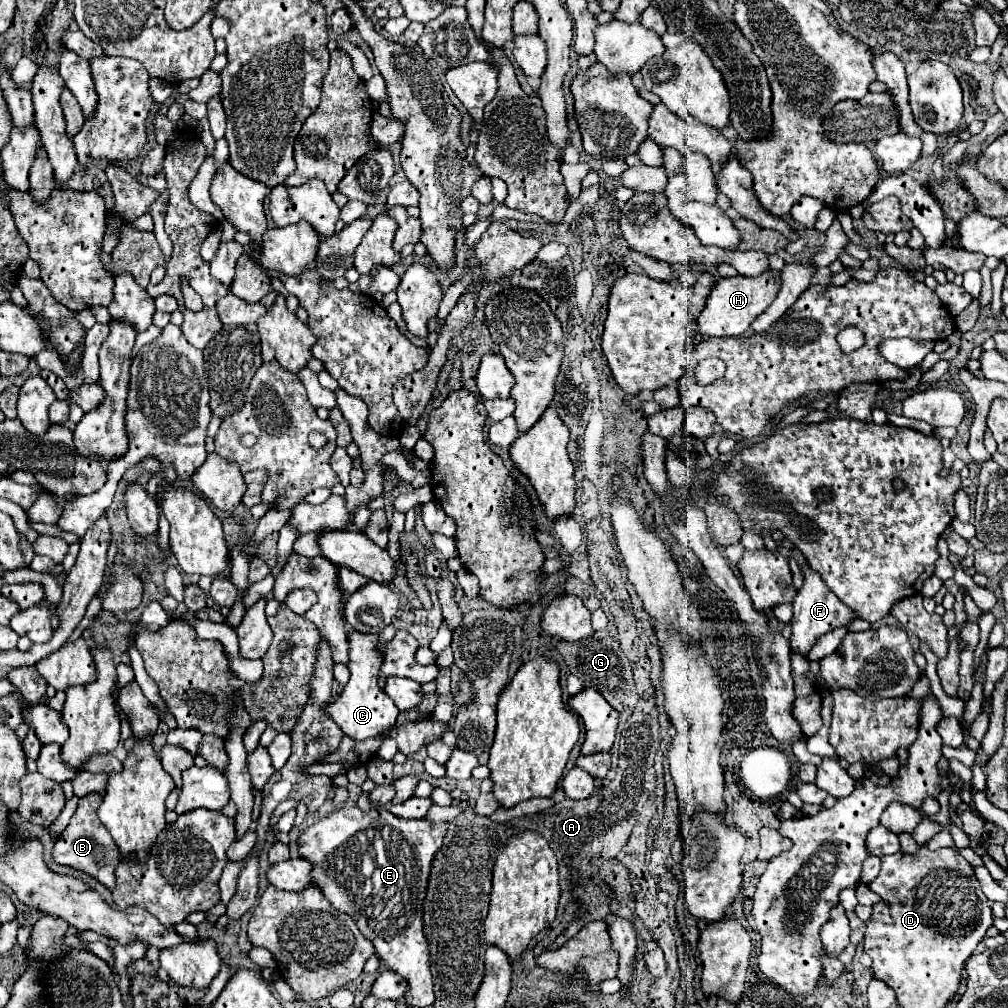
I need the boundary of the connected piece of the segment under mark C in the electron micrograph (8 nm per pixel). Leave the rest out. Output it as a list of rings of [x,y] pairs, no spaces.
[[[388,625],[380,635],[366,635],[366,633],[350,633],[350,681],[340,693],[340,697],[332,703],[326,703],[324,711],[334,719],[334,723],[342,729],[342,733],[354,741],[366,741],[376,737],[384,727],[394,725],[398,717],[398,709],[390,697],[384,695],[378,687],[378,673],[382,665],[382,653],[378,653],[376,645],[382,641],[390,641],[394,637],[394,625]]]

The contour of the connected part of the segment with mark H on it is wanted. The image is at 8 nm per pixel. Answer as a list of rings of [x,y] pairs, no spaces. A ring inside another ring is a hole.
[[[766,271],[758,277],[744,277],[736,275],[730,279],[718,279],[706,307],[696,319],[696,327],[692,329],[692,339],[702,341],[710,337],[740,337],[744,335],[752,321],[768,309],[780,289],[780,275],[774,271]]]

